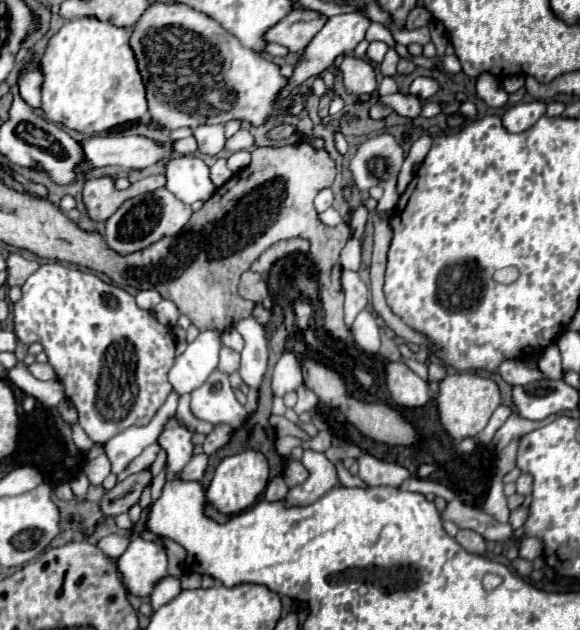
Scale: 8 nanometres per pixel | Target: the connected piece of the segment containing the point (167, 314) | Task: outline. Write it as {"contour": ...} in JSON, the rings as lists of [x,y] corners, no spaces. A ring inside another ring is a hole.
{"contour":[[[163,299],[163,301],[153,309],[153,315],[155,315],[157,321],[161,321],[163,325],[167,325],[167,327],[175,327],[177,317],[179,317],[179,309],[175,307],[173,301]]]}

